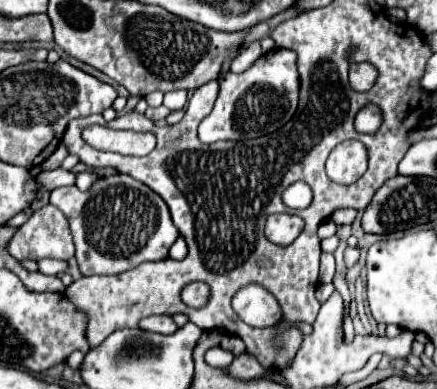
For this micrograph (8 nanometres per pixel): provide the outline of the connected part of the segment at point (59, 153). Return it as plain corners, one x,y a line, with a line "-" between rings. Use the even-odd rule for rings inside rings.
60,143
60,147
50,155
50,159
40,165
40,171
54,171
54,169
58,169
66,157
68,157
68,149
66,149
64,143

